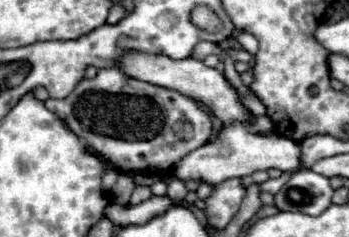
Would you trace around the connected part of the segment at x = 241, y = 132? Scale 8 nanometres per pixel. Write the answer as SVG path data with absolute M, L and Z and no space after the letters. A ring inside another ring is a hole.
M243 122L223 124L219 134L211 142L207 142L205 146L189 152L185 158L181 158L179 162L175 162L167 170L157 170L157 168L149 168L149 170L119 170L107 158L97 154L97 150L93 150L91 146L85 146L85 148L87 148L89 154L97 156L109 170L117 170L117 172L129 176L139 186L151 186L157 180L169 182L173 178L183 180L183 182L195 180L195 182L207 182L207 184L221 184L221 182L225 182L229 178L241 178L241 176L253 174L255 170L269 170L269 168L279 168L283 172L295 172L295 170L299 170L299 158L301 158L299 142L289 140L289 138L279 136L279 134L273 134L269 138L251 134L251 132L247 132Z

